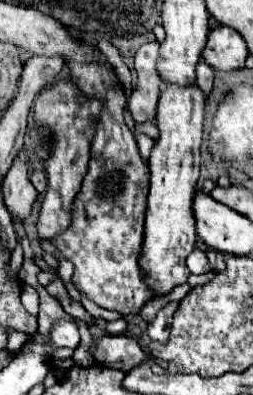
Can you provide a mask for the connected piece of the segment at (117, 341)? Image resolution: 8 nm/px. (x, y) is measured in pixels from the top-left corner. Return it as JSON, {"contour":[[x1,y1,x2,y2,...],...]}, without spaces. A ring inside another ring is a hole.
{"contour":[[103,336,95,344,93,356,95,356,97,364,117,368,123,372,129,372,131,368,135,368,143,362,155,360,153,356,143,352,143,348,139,346,139,342,135,338,127,338,127,336]]}

